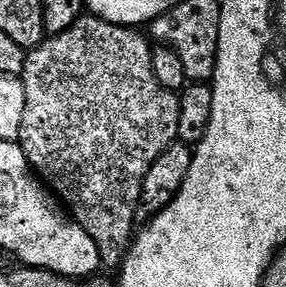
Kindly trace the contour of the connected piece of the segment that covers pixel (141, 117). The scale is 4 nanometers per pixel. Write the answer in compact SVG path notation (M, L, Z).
M94 16L81 17L77 20L77 24L73 24L73 28L44 38L36 50L30 51L21 75L21 81L25 88L25 116L21 120L21 132L19 133L18 143L23 147L27 163L31 165L32 171L60 199L62 199L61 197L64 198L62 201L69 207L74 221L81 222L85 232L89 232L89 236L93 236L93 240L97 243L100 263L104 267L122 267L123 260L127 257L127 251L133 241L133 235L137 230L137 225L135 226L135 210L137 214L137 211L140 209L139 197L143 191L145 176L149 172L149 168L153 168L153 160L157 160L157 156L161 156L161 152L165 152L179 137L177 132L179 94L174 90L161 88L161 83L153 72L152 43L147 43L139 34L142 33L138 29L130 26L109 24L103 18Z

